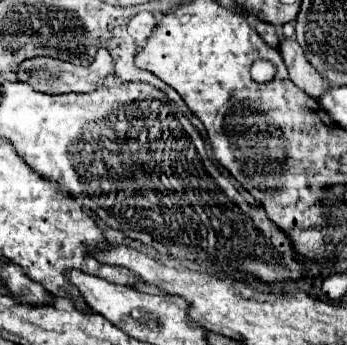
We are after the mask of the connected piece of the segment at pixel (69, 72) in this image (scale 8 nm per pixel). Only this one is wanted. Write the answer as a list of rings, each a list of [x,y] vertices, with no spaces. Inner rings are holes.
[[[105,48],[97,50],[97,56],[87,66],[75,66],[69,62],[61,62],[55,58],[29,58],[19,64],[17,80],[29,84],[31,88],[45,92],[45,94],[67,94],[67,92],[93,92],[113,74],[113,58]]]

